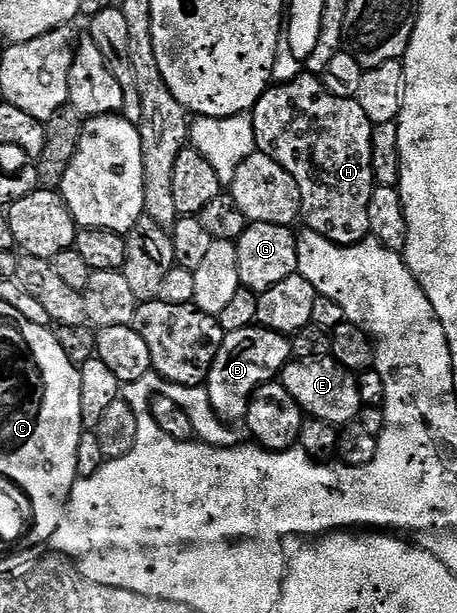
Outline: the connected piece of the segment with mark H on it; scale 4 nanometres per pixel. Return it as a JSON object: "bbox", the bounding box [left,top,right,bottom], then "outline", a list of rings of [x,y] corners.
{"bbox":[251,71,375,245],"outline":[[[304,71],[289,82],[270,84],[262,97],[255,103],[255,107],[251,110],[251,116],[253,118],[253,126],[255,127],[256,152],[275,159],[275,163],[279,163],[279,167],[283,167],[289,172],[291,179],[295,179],[295,183],[299,187],[299,195],[301,196],[301,217],[303,221],[310,225],[310,230],[313,233],[318,233],[327,239],[331,239],[336,245],[354,245],[366,240],[370,236],[367,207],[371,203],[371,195],[375,188],[373,164],[371,163],[371,139],[373,138],[374,124],[367,119],[367,114],[363,112],[363,107],[359,107],[356,99],[333,95],[325,86],[324,80],[320,76]]]}

